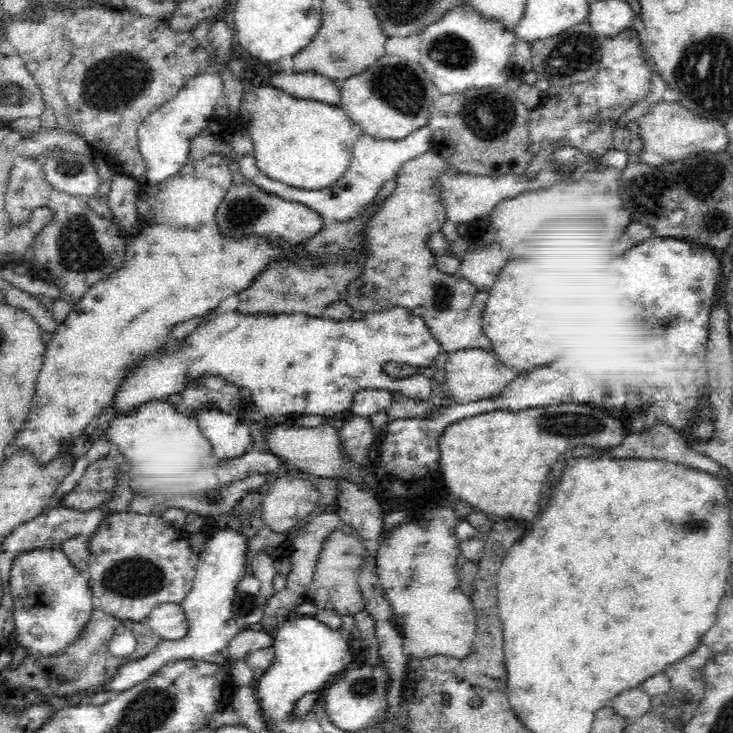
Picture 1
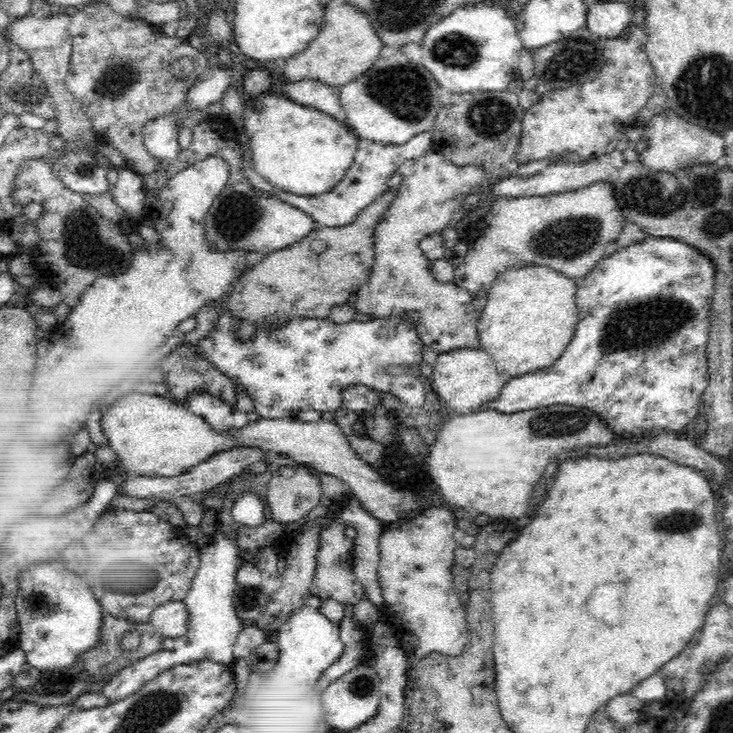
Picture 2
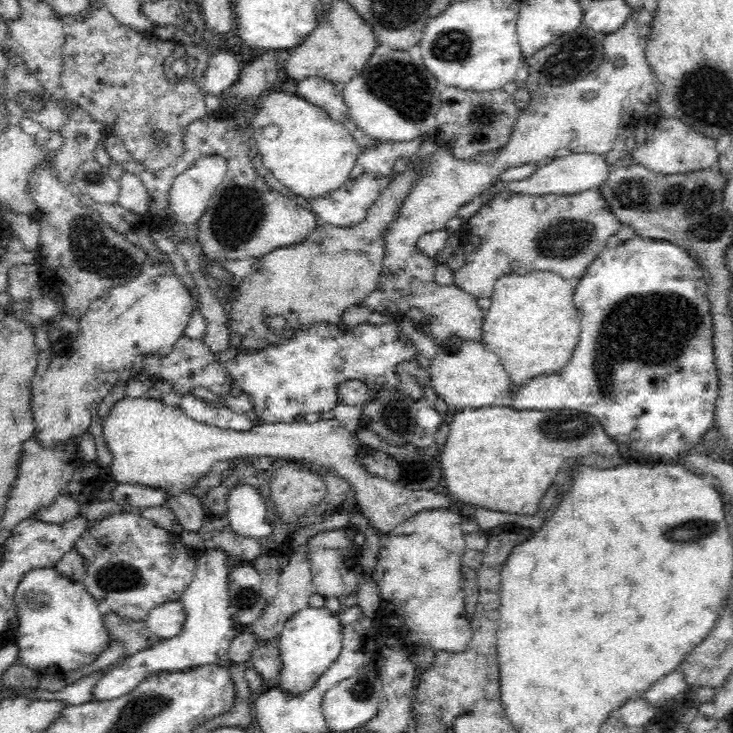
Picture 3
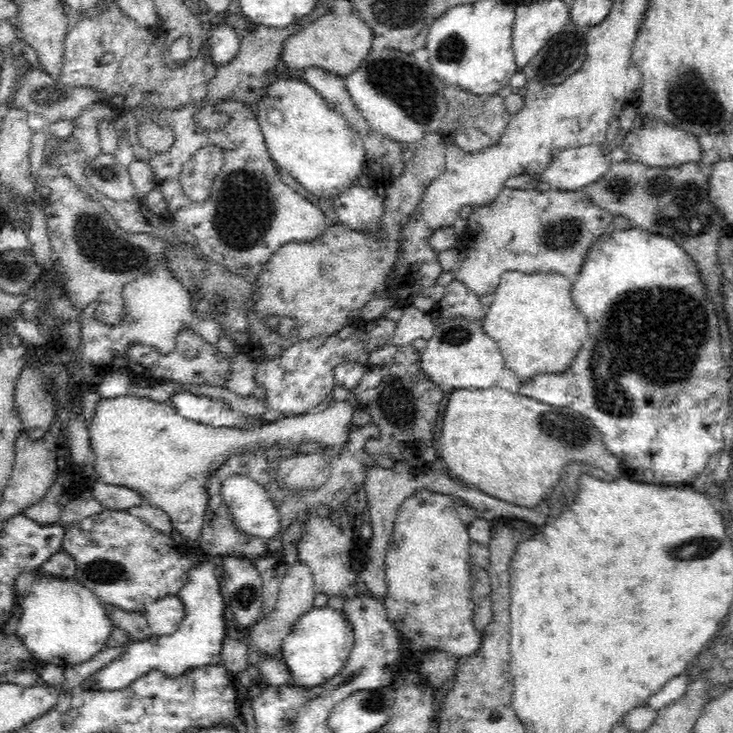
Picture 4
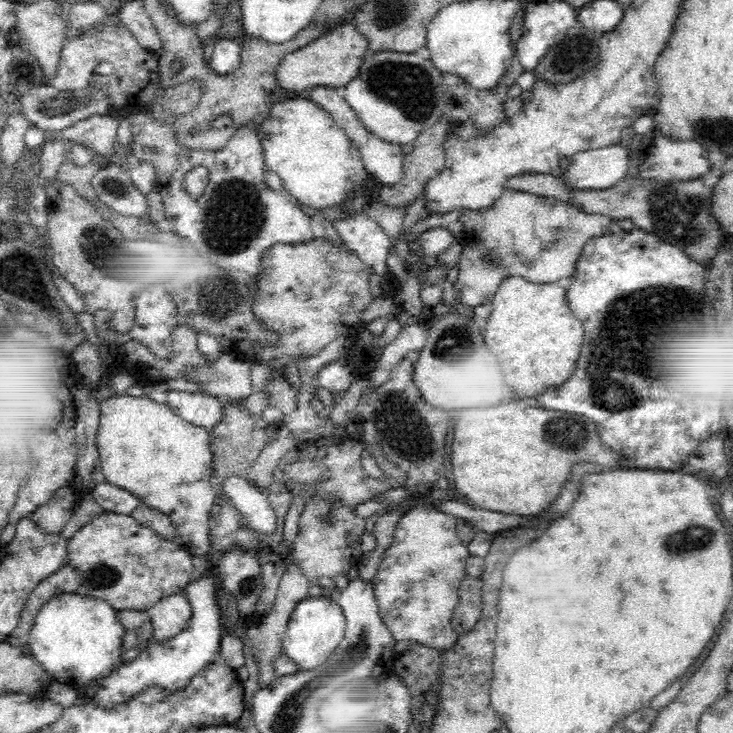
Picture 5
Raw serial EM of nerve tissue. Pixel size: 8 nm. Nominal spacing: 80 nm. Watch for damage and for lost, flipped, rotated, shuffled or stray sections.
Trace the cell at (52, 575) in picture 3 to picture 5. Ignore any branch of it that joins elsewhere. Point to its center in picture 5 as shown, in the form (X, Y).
(78, 640)

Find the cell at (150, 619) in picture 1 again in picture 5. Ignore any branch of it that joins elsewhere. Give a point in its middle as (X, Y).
(168, 617)

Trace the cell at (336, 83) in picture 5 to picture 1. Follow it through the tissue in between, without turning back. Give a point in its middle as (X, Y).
(352, 39)

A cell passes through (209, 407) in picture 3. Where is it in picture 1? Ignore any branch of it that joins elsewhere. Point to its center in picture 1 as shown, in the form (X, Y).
(230, 439)

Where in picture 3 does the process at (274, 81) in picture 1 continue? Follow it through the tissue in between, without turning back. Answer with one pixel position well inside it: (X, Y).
(319, 92)

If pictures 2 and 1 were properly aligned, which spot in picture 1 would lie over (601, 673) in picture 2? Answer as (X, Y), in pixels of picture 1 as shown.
(611, 672)

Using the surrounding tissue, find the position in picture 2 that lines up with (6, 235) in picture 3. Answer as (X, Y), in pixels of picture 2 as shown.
(6, 230)

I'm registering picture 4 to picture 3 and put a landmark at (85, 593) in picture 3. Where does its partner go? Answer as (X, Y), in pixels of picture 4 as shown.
(78, 585)

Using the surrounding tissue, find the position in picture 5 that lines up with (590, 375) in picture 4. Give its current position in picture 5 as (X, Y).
(588, 374)

